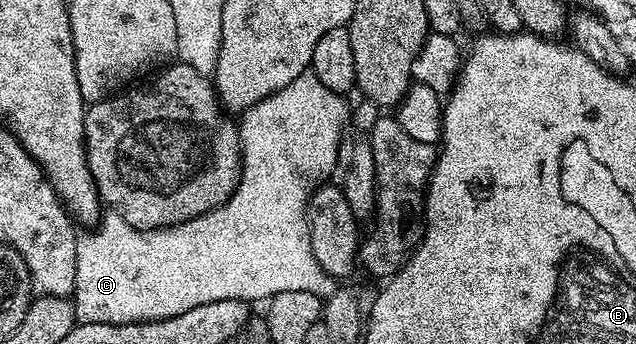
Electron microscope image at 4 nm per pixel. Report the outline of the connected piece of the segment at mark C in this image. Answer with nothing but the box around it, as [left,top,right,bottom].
[73,73,349,323]

